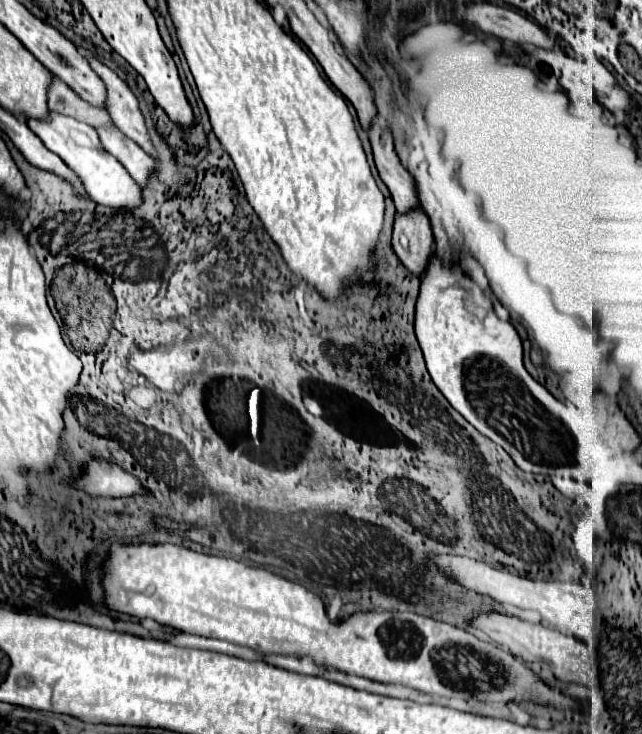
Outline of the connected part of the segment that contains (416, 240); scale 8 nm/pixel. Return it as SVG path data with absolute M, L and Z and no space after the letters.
M417 208L415 212L407 212L407 216L399 216L399 212L395 214L393 250L405 268L415 274L423 274L431 256L431 246L431 224L421 208Z

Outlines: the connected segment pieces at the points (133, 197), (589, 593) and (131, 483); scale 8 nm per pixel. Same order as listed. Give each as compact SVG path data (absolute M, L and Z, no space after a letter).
M49 110L45 118L27 118L27 126L41 138L41 142L55 152L81 180L87 190L87 194L105 206L113 208L131 208L137 206L141 196L139 196L139 184L129 176L129 172L109 154L103 150L95 128L89 124L83 124L71 116L59 114L55 110Z
M437 556L437 566L441 566L449 576L453 576L459 584L479 594L487 594L501 604L511 604L521 610L533 610L541 616L541 622L551 628L559 628L563 632L573 634L575 638L591 644L595 640L595 612L597 612L597 596L595 590L575 582L539 582L521 578L509 572L495 570L483 562L463 558L463 556Z
M103 460L89 462L87 472L79 484L83 484L81 488L85 492L91 492L95 496L123 498L123 496L133 496L133 494L143 492L139 480L135 476L131 476L129 472L121 470L119 466L103 462Z

